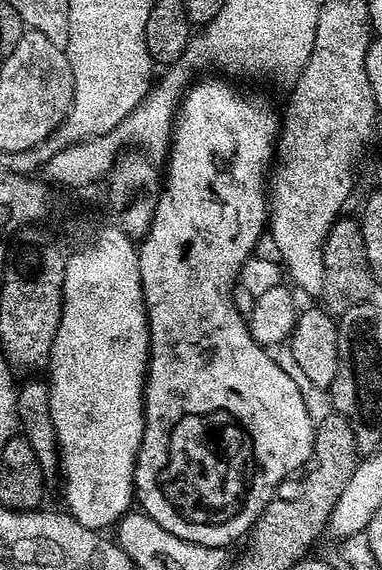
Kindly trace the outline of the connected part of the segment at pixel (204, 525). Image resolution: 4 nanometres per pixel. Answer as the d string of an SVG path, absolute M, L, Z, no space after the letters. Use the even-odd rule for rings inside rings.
M206 78L198 83L195 81L183 93L170 140L166 170L164 166L164 177L160 182L156 214L152 216L152 224L138 246L142 295L150 325L150 362L146 365L146 388L142 396L144 436L138 457L134 460L134 496L141 513L156 520L164 532L172 532L172 536L180 536L180 540L188 540L192 544L226 548L229 542L249 535L254 521L261 516L271 498L275 497L278 485L305 467L312 452L316 424L304 404L304 390L301 385L298 387L299 379L293 373L290 375L276 359L270 358L271 351L267 347L252 340L250 329L246 327L246 318L238 311L233 299L238 274L255 253L258 239L263 237L268 226L268 175L276 158L280 118L276 110L274 114L272 107L254 98L245 98L240 91L221 82L226 80L218 78Z

